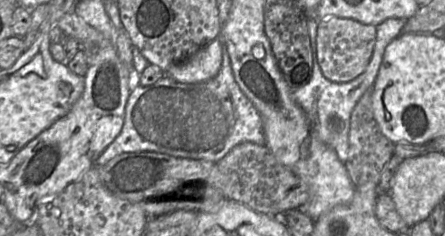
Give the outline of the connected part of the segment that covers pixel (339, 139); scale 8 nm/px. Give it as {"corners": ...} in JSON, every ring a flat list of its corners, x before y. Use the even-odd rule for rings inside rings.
{"corners":[[389,18,376,26,376,43,366,70,354,80,346,83,335,83,325,78,317,61,317,52,312,52,311,79,306,85,292,93,293,99,306,114,319,139,331,147,342,162,348,158,351,113,365,91,372,88,386,47,402,33,406,21,407,19,403,18]]}

